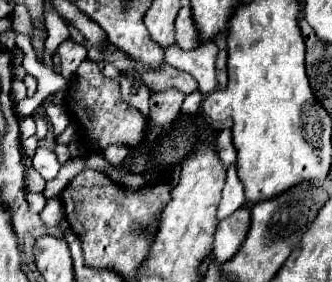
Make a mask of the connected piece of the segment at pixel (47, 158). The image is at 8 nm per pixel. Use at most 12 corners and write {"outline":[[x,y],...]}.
{"outline":[[39,146],[33,158],[45,180],[53,180],[61,164],[55,152]]}

